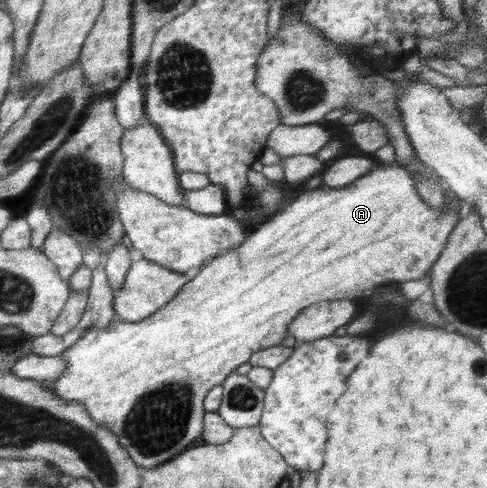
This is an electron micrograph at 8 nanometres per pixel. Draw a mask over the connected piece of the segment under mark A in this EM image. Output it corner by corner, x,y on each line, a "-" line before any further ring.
376,163
366,174
340,188
330,188
322,185
315,189
300,191
286,207
282,207
276,214
266,218
256,228
249,231
245,241
237,248
221,253
209,263
203,264
200,272
178,292
174,299
166,306
159,308
154,315
138,322
116,321
110,323
107,329
100,327
89,328
71,347
63,350
59,356
63,356
67,362
65,371
54,380
48,380
51,388
64,398
64,401
78,401
87,406
88,413
95,418
104,428
112,430
119,436
119,441
124,449
127,449
135,464
144,469
154,469
170,461
170,458
178,456
186,450
188,444
192,444
202,432
205,431
205,418
207,410
205,400
212,390
225,382
228,375
235,371
240,364
248,362
255,352
264,350
271,345
280,345
287,337
289,324
298,316
298,313
310,306
324,300
340,300
341,298
352,299
365,293
374,291
376,286
388,282
406,282
420,280
435,260
440,256
446,246
448,237
458,222
460,209
455,202
445,202
441,207
429,207
417,191
415,176
407,171
406,167
393,163

